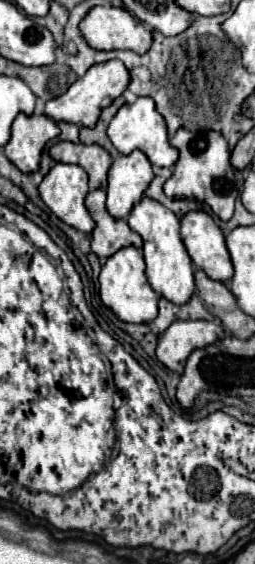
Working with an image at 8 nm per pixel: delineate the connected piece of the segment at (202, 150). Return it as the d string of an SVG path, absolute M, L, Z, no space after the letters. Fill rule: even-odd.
M177 130L177 134L171 138L171 144L179 150L179 160L173 168L173 176L165 182L165 194L173 200L193 200L207 204L217 218L229 220L233 216L239 192L233 182L227 140L219 132L191 134L187 130Z

